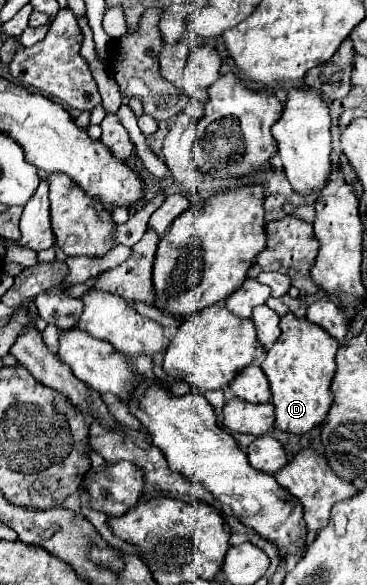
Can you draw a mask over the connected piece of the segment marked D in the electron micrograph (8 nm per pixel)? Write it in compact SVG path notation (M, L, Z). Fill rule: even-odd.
M318 299L308 307L306 319L298 319L292 313L286 313L280 321L282 335L278 341L268 349L266 359L260 363L262 371L266 373L270 381L270 391L272 391L272 405L276 409L276 423L274 427L288 431L288 433L306 433L314 425L320 425L324 417L328 415L332 397L330 397L330 381L336 371L334 355L338 349L336 339L346 337L346 327L348 319L346 315L330 301L330 299Z

